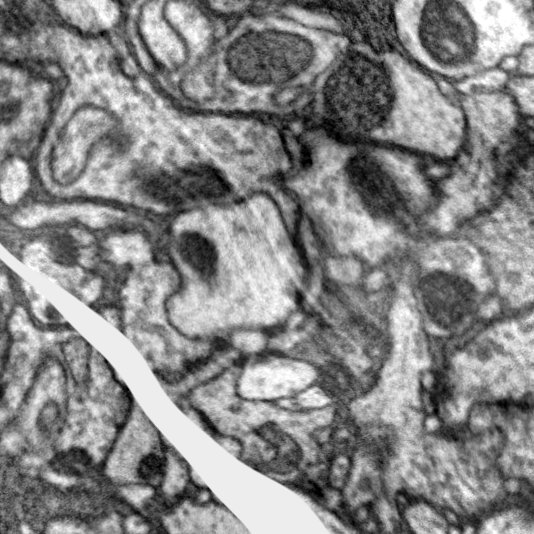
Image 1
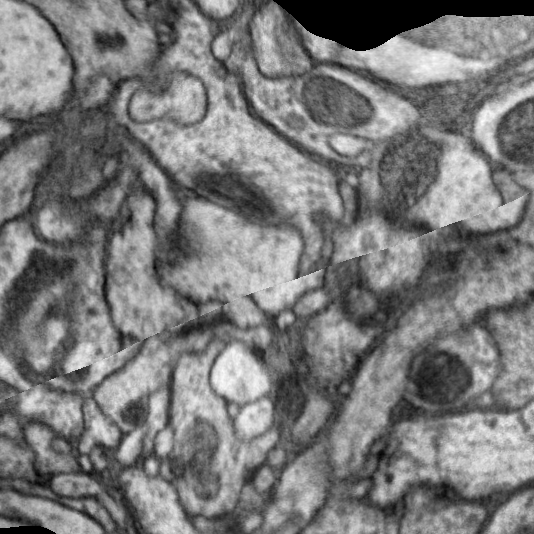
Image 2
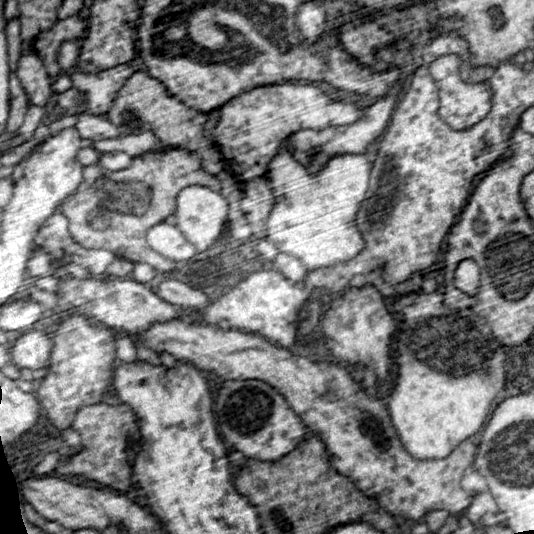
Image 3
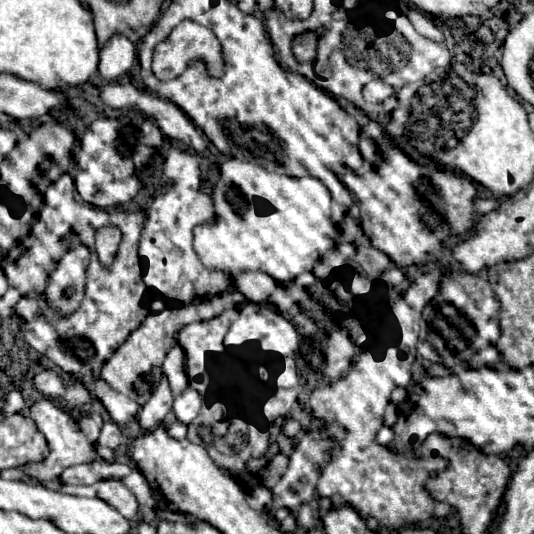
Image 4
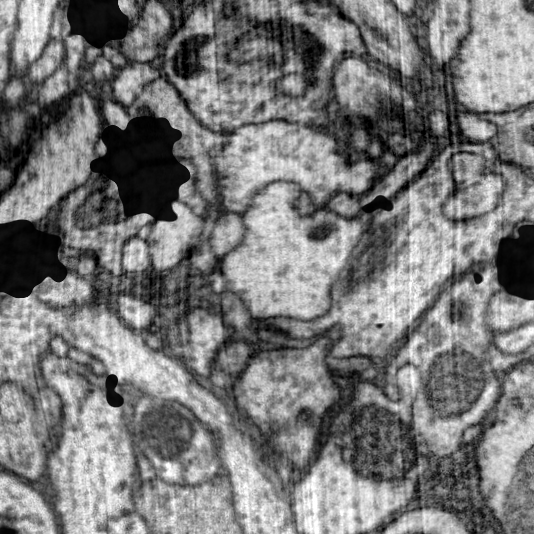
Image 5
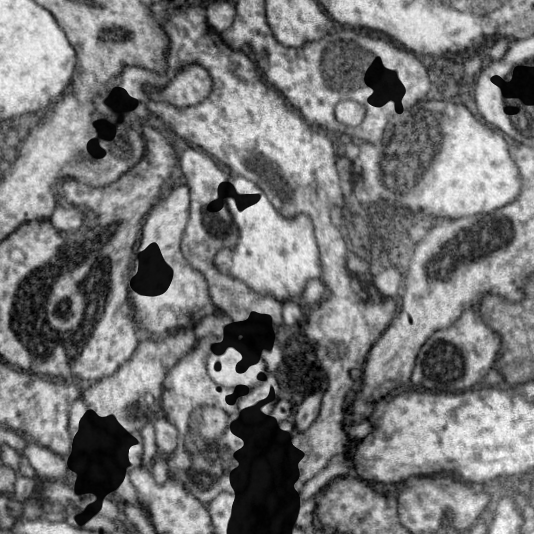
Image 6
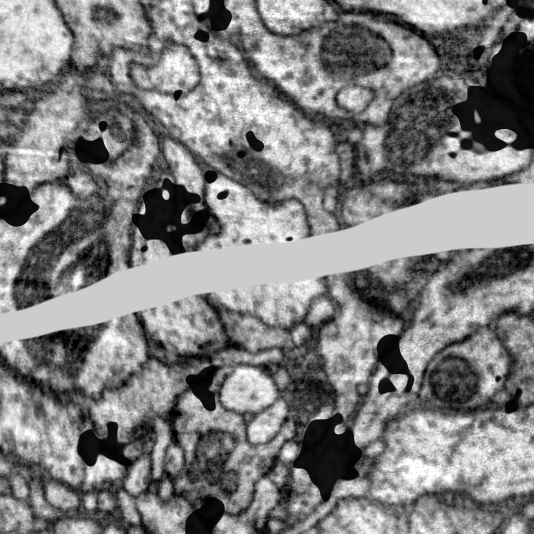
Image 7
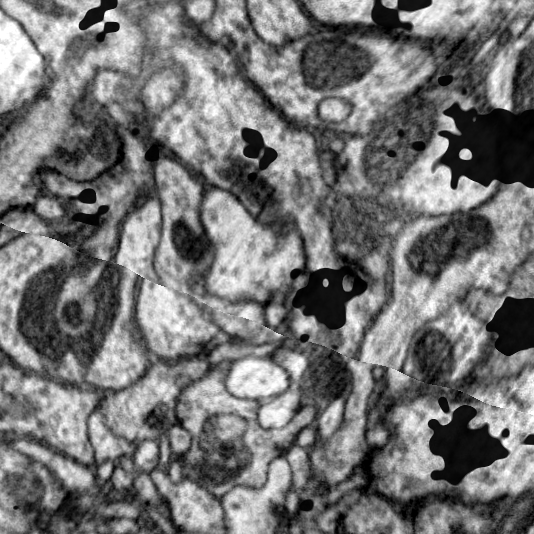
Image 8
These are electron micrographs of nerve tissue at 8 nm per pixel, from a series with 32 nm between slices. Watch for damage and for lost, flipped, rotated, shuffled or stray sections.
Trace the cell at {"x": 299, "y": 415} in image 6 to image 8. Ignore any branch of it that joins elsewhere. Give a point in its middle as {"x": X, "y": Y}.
{"x": 330, "y": 423}

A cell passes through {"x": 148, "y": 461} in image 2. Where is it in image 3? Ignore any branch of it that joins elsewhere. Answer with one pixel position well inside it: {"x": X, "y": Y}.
{"x": 90, "y": 156}

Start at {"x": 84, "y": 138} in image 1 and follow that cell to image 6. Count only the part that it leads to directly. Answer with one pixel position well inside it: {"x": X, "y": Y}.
{"x": 194, "y": 84}

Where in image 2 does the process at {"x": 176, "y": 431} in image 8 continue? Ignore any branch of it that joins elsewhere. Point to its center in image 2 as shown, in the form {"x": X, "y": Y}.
{"x": 164, "y": 442}

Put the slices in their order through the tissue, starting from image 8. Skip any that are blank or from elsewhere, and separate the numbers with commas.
8, 6, 7, 3, 2, 5, 4, 1

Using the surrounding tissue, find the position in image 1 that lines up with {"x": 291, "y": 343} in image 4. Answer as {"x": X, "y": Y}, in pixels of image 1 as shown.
{"x": 311, "y": 375}

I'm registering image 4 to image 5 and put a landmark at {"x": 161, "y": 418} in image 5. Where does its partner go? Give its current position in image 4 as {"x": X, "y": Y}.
{"x": 439, "y": 337}

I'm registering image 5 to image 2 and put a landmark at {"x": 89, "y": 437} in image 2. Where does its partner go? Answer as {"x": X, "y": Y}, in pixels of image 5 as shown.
{"x": 120, "y": 63}

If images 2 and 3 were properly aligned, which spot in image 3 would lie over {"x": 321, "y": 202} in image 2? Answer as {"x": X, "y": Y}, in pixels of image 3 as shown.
{"x": 398, "y": 259}

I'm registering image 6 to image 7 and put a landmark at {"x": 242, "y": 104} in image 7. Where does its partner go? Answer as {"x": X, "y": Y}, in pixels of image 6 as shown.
{"x": 255, "y": 110}

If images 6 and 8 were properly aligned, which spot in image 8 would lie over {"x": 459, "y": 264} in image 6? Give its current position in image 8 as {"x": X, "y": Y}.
{"x": 440, "y": 259}

